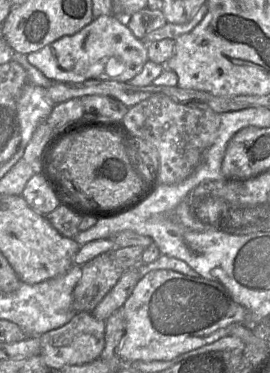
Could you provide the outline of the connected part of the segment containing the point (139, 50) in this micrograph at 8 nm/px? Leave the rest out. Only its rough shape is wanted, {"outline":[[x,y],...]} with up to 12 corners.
{"outline":[[99,16],[26,56],[54,81],[129,82],[149,60]]}

